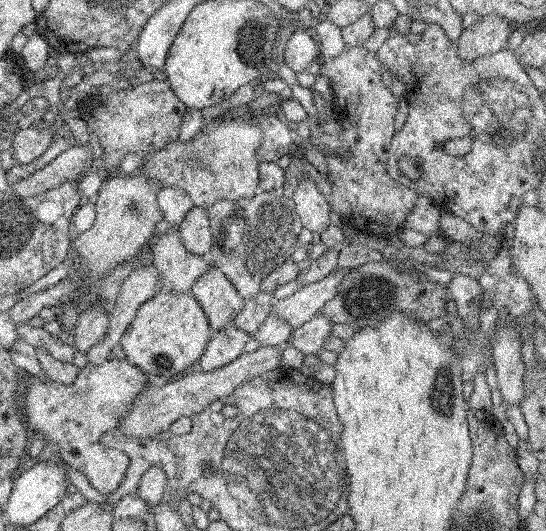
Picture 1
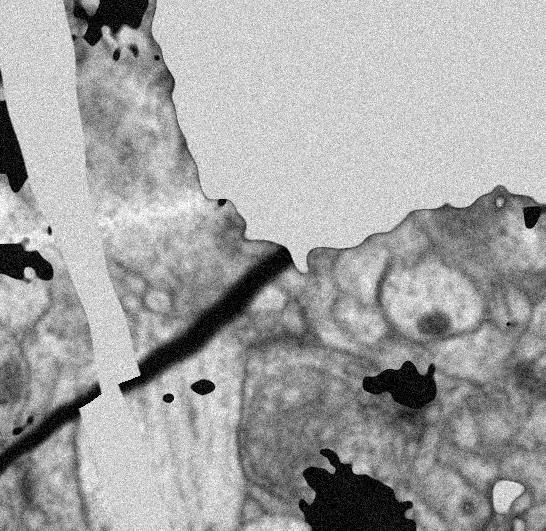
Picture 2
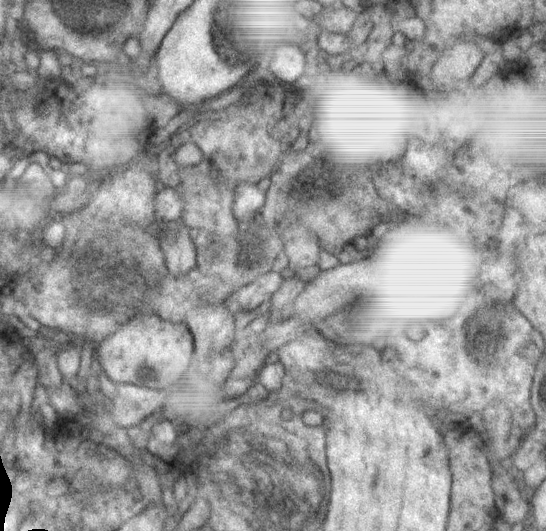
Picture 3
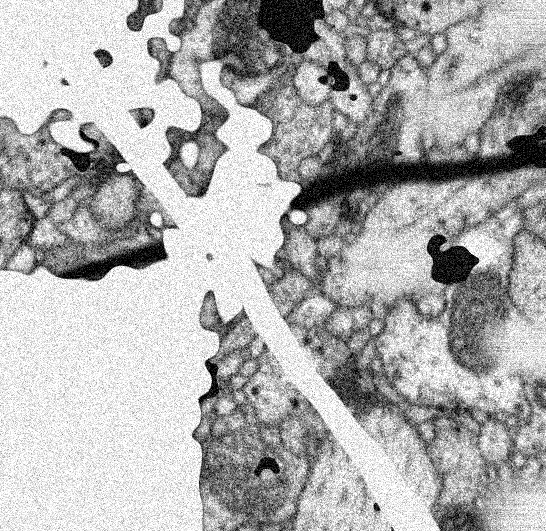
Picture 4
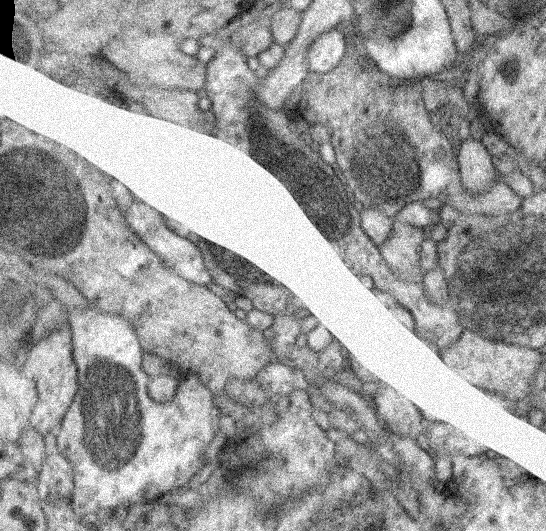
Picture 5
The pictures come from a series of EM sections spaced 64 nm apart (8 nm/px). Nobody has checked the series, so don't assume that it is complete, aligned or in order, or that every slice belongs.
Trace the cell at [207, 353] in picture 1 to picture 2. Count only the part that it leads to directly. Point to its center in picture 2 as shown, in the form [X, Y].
[369, 324]

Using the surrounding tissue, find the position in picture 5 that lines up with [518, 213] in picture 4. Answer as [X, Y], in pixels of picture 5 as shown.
[67, 301]

